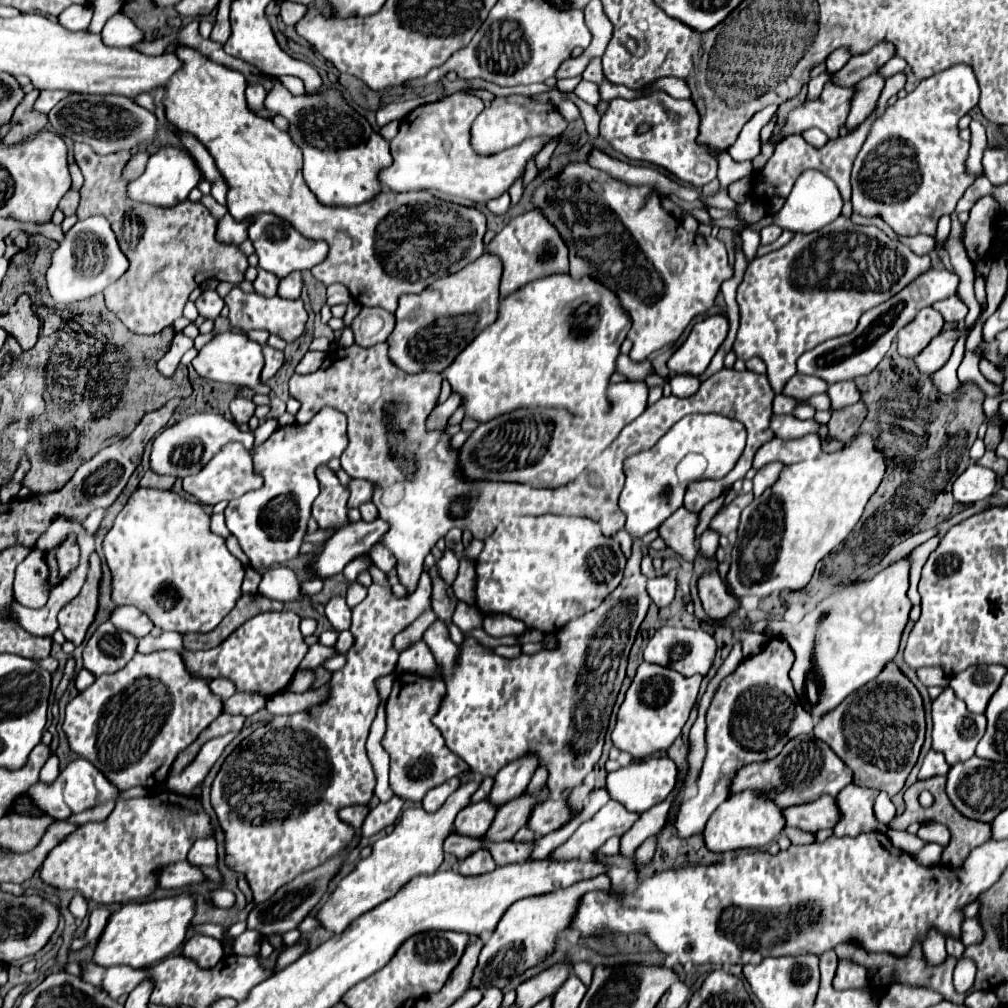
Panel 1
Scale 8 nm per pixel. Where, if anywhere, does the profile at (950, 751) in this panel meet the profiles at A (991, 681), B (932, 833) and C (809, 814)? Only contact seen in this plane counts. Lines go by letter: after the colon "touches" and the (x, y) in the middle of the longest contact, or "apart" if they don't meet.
A: touches (964, 702)
B: apart
C: apart

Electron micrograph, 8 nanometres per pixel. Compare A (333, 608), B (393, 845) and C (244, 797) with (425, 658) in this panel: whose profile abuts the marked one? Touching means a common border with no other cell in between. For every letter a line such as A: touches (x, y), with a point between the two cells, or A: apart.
A: apart
B: apart
C: touches (396, 662)

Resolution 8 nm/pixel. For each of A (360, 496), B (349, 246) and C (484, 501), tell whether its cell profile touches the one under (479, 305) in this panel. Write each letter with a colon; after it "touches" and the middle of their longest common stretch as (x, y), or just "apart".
A: apart
B: touches (437, 278)
C: touches (403, 369)

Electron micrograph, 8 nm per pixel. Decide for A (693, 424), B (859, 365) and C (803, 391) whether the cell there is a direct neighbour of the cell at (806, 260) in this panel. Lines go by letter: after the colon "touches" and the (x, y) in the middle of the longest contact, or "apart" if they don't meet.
A: apart
B: touches (859, 319)
C: touches (786, 382)

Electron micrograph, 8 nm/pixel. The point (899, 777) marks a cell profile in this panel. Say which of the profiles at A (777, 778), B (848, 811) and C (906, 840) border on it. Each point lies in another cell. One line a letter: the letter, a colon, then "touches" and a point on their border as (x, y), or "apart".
A: touches (836, 755)
B: touches (866, 786)
C: apart

